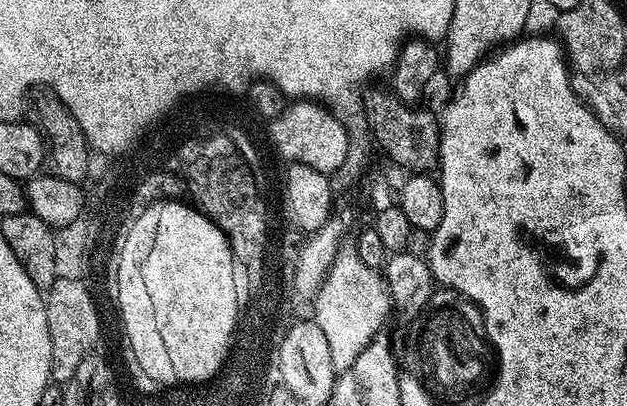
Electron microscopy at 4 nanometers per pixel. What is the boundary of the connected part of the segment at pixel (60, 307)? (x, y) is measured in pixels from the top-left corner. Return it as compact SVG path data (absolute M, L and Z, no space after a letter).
M58 278L45 291L48 336L52 340L51 383L65 384L72 380L76 368L98 342L98 306L90 295L91 287L80 280Z

